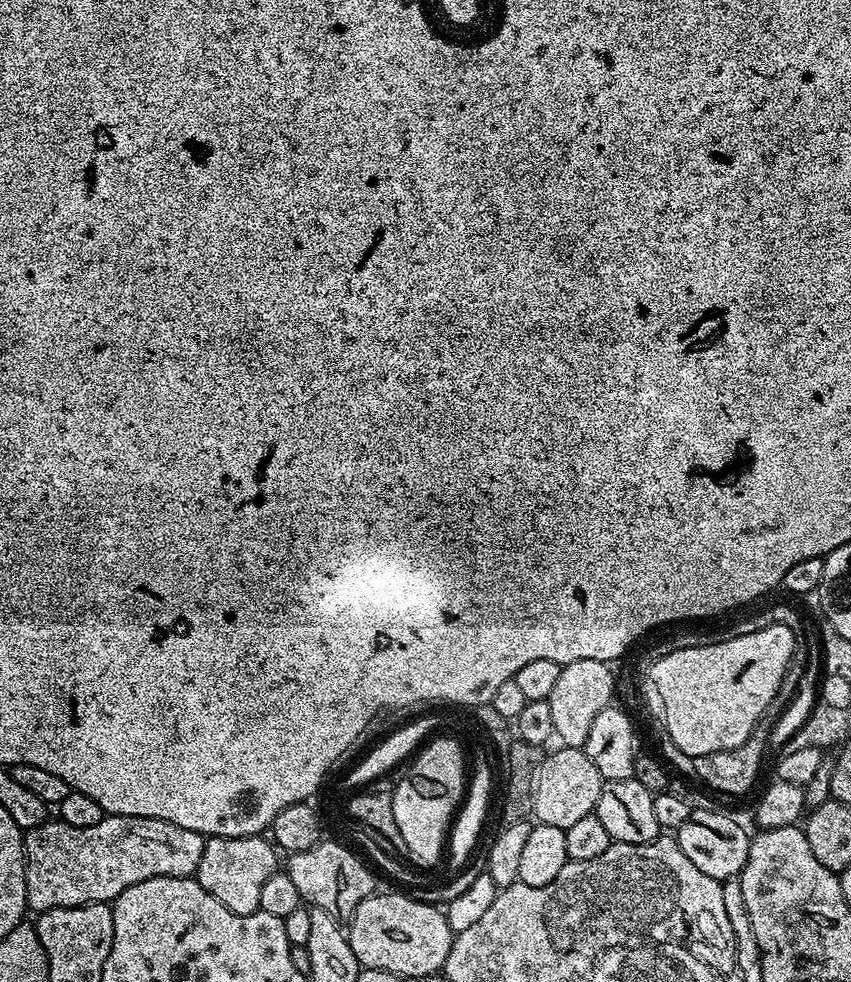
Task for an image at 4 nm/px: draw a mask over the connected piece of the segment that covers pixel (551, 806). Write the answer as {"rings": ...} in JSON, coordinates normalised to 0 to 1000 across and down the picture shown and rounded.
{"rings":[[[655,761],[655,766],[645,765],[632,783],[632,797],[627,818],[627,831],[642,841],[669,843],[683,833],[697,830],[700,826],[703,809],[710,794],[703,788],[703,780],[693,776],[685,762]]]}

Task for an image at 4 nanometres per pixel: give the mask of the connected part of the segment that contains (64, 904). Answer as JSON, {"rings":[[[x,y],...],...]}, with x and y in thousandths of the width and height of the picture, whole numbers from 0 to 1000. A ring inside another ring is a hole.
{"rings":[[[123,830],[115,841],[82,841],[69,833],[58,833],[49,841],[28,847],[28,885],[33,925],[46,931],[65,925],[86,925],[102,921],[127,921],[143,906],[162,898],[187,892],[226,892],[233,878],[237,878],[241,852],[228,845],[214,845],[204,837],[166,831]]]}

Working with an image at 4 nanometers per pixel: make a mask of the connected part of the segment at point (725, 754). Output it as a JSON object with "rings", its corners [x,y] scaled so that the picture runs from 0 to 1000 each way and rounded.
{"rings":[[[937,656],[933,658],[933,666],[928,670],[924,686],[919,690],[905,719],[900,719],[895,731],[886,739],[886,743],[875,758],[863,764],[848,764],[839,768],[814,770],[819,795],[824,794],[830,801],[838,802],[839,805],[847,807],[851,811],[874,811],[887,800],[888,793],[893,790],[893,777],[898,774],[898,761],[902,758],[902,748],[906,747],[907,740],[915,735],[917,728],[925,723],[926,716],[934,711],[935,704],[942,699],[945,689],[940,686],[940,676],[951,676],[945,673],[945,662],[946,660],[939,660]]]}

